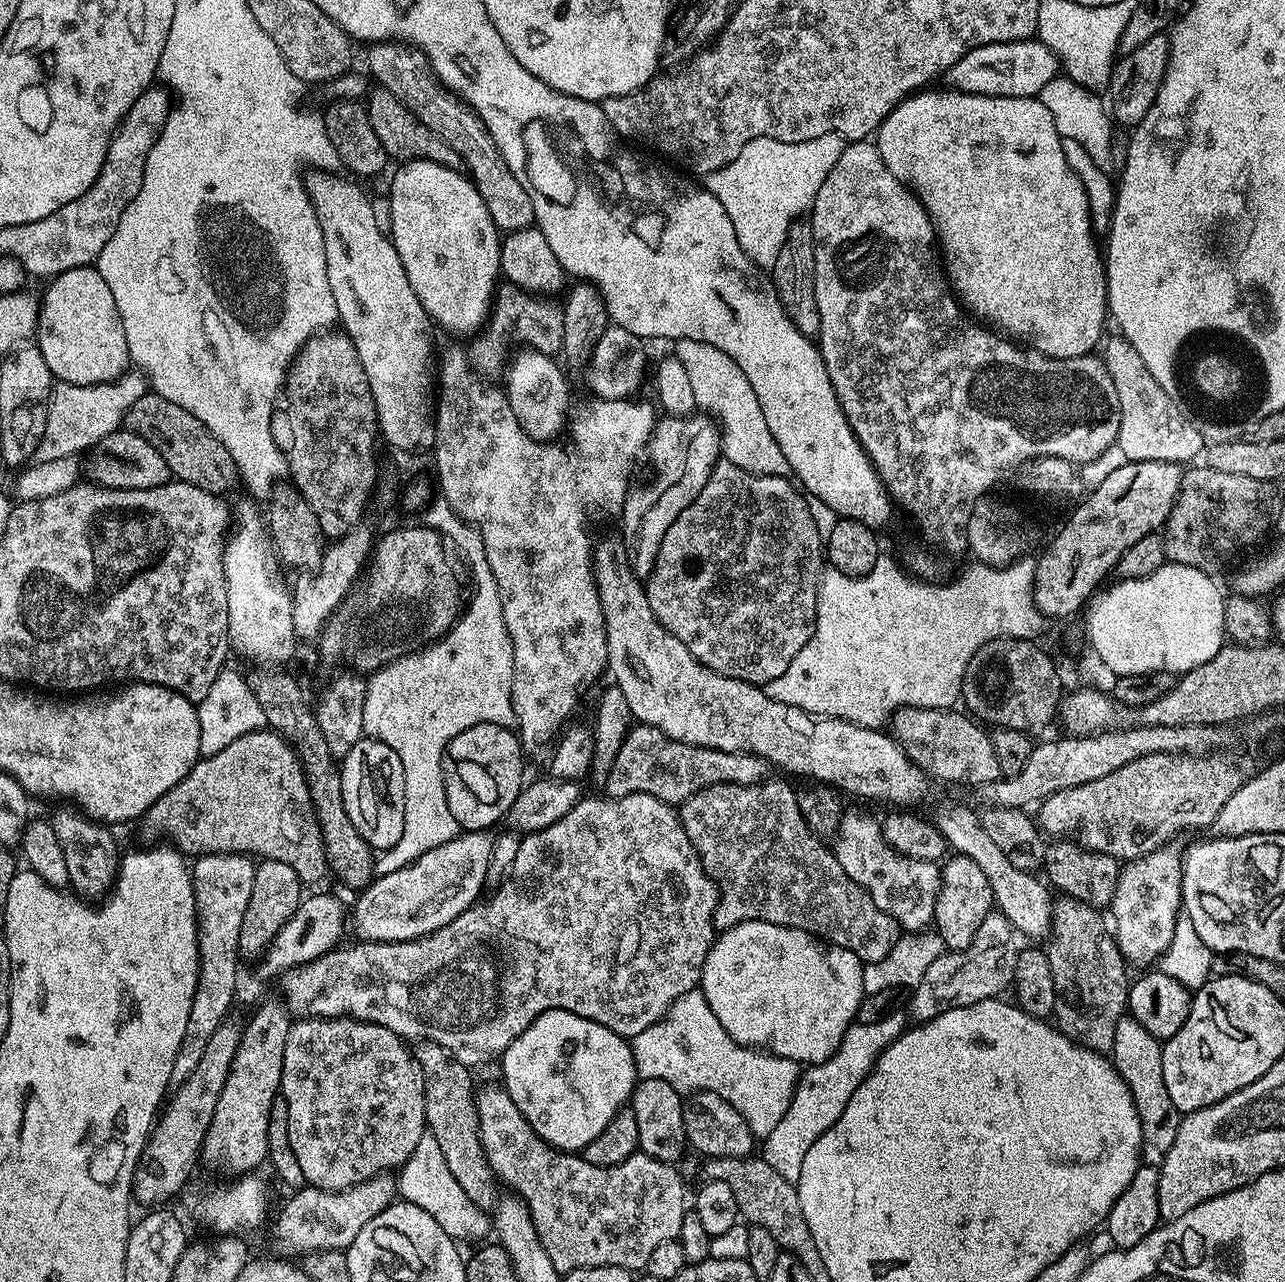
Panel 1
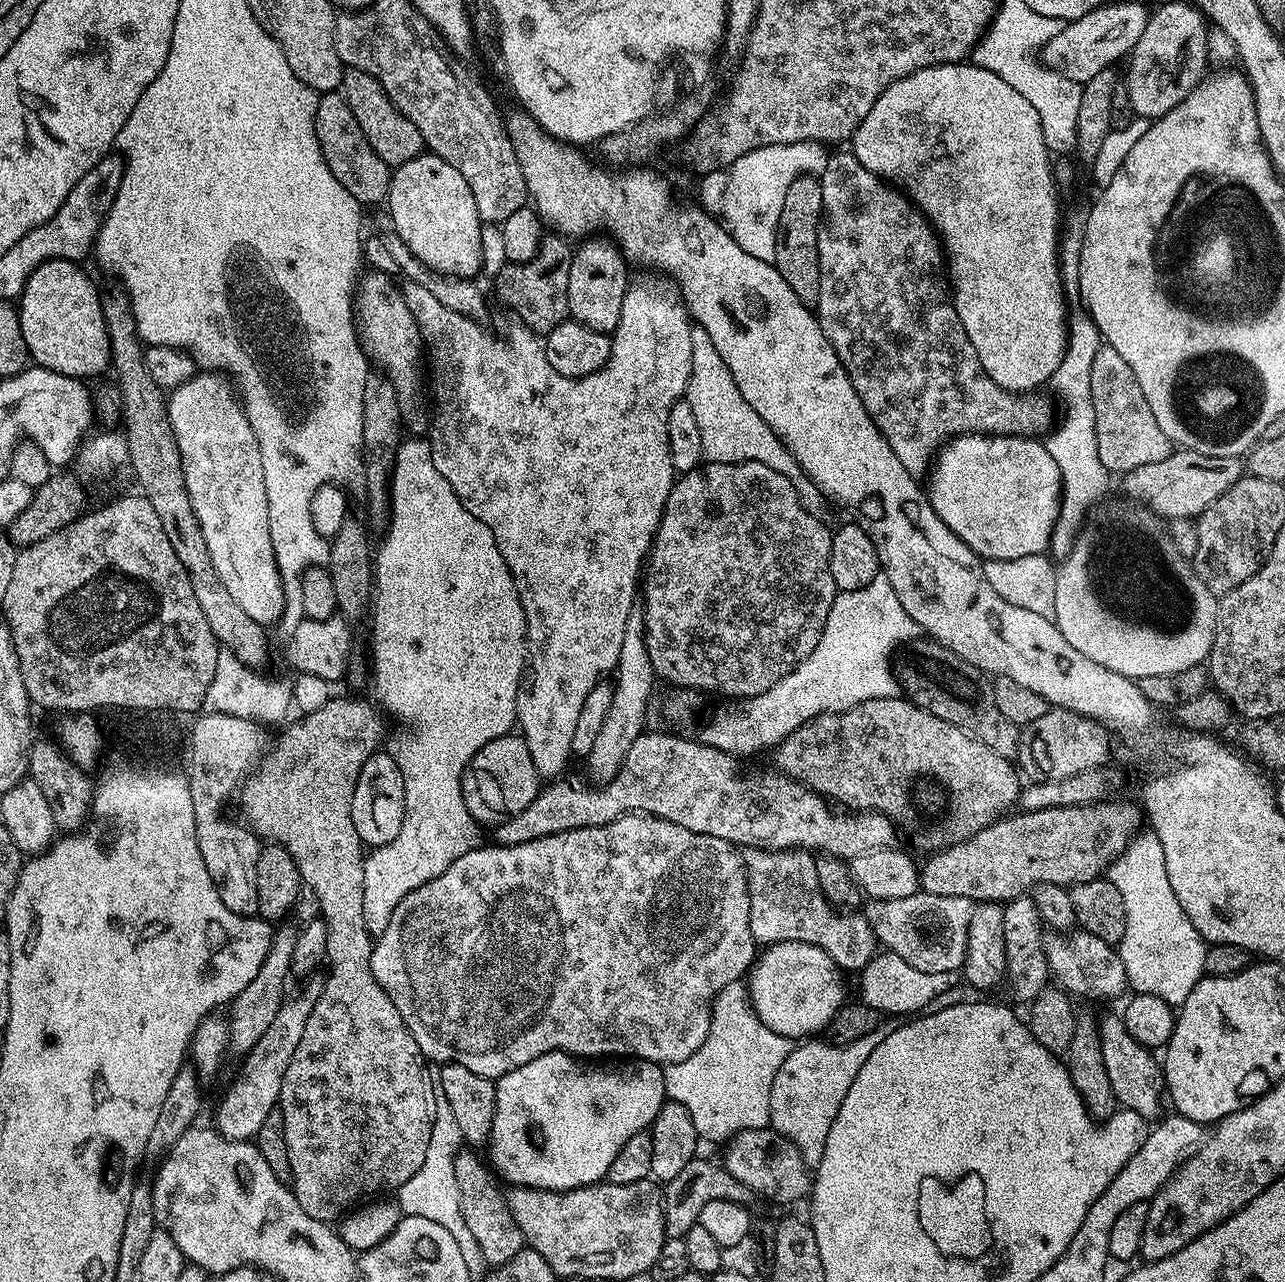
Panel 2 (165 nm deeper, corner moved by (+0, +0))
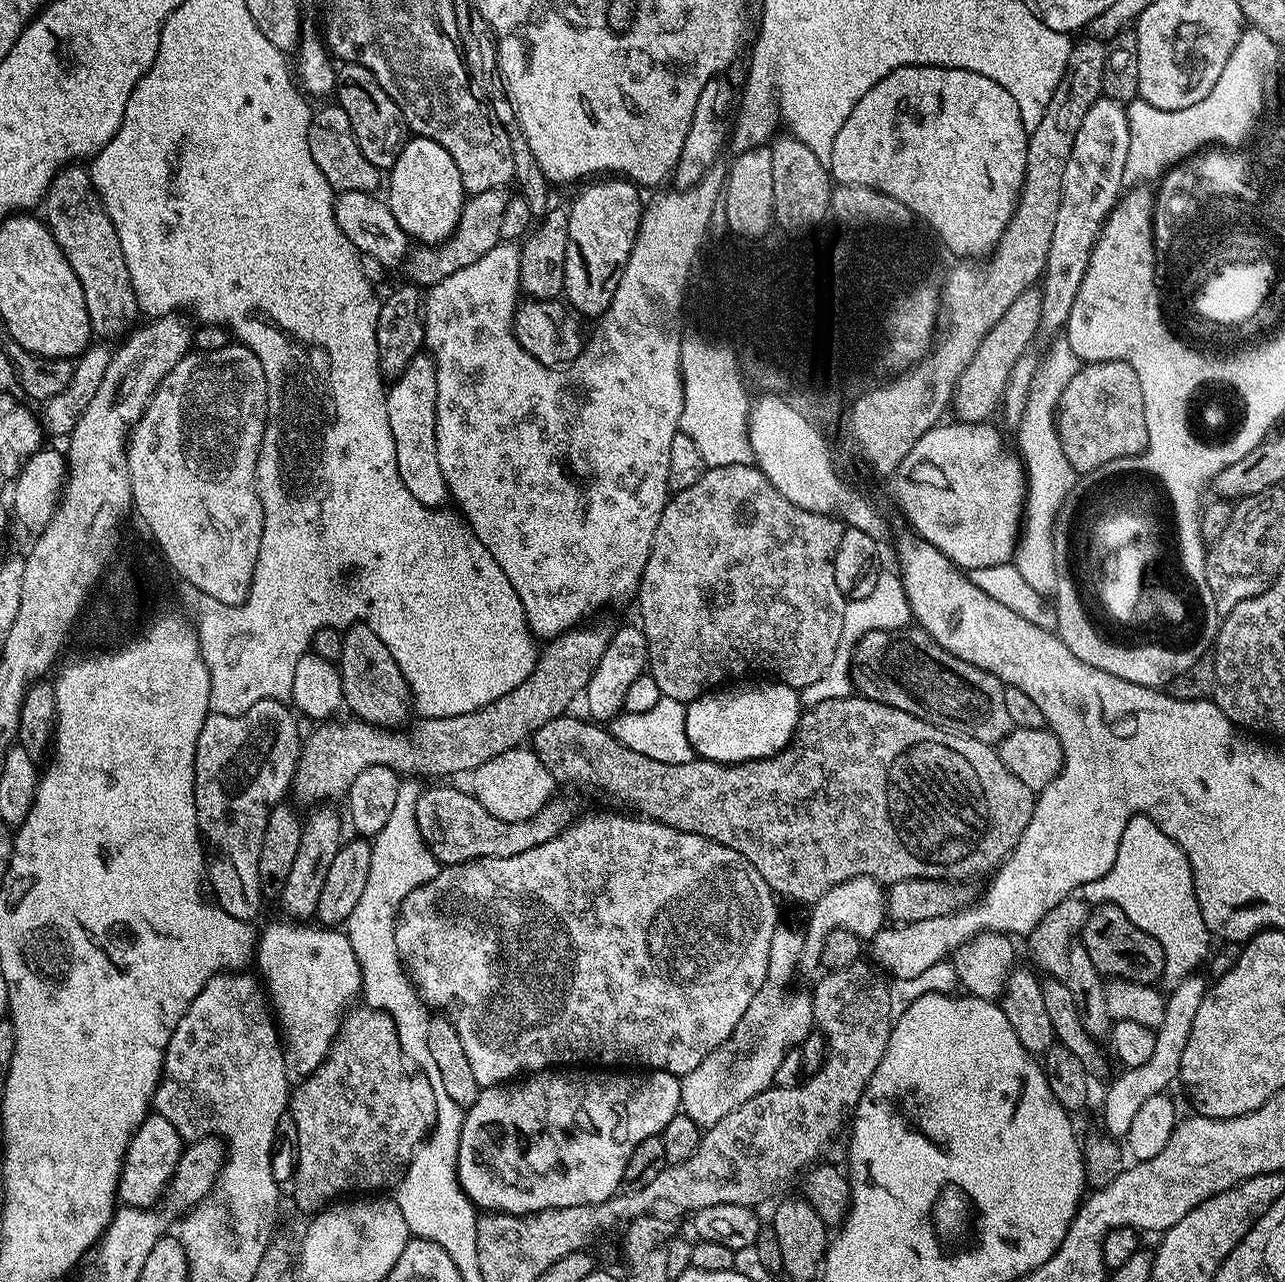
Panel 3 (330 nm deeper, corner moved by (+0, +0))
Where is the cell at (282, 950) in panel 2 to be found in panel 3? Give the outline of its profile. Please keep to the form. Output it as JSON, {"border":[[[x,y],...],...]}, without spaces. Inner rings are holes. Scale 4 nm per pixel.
{"border":[[[316,806],[309,816],[302,820],[302,838],[298,842],[298,855],[294,857],[294,866],[290,870],[290,878],[286,878],[286,887],[278,897],[278,904],[284,907],[283,915],[288,918],[312,918],[318,910],[318,897],[322,894],[322,885],[326,882],[326,874],[334,862],[334,854],[338,854],[342,843],[340,836],[340,816],[332,806]]]}

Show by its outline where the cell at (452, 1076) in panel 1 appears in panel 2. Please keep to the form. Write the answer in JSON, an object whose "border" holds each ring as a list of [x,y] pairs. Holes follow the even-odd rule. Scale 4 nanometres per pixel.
{"border":[[[461,1150],[454,1162],[454,1182],[458,1182],[462,1218],[466,1222],[466,1230],[474,1234],[474,1242],[478,1242],[478,1250],[482,1250],[484,1261],[489,1266],[505,1264],[510,1262],[510,1258],[514,1258],[514,1254],[518,1254],[526,1247],[524,1235],[522,1230],[518,1230],[518,1222],[514,1220],[505,1193],[502,1188],[500,1192],[501,1185],[494,1179],[489,1165],[475,1155],[479,1156],[475,1151]]]}

